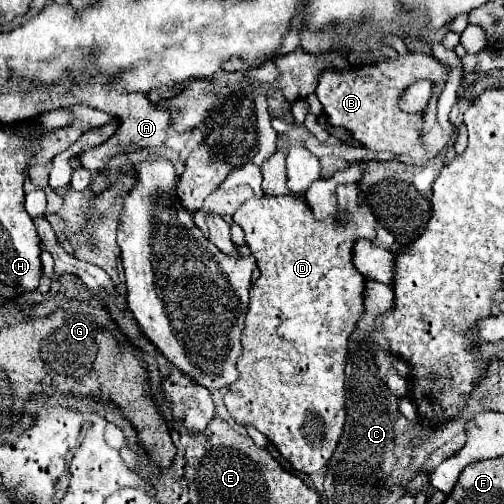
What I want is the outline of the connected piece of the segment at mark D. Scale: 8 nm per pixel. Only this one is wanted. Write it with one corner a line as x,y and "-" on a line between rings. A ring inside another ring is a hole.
339,185
337,187
337,201
339,201
339,209
337,215
327,217
325,221
315,221
313,213
309,209
307,203
301,203
299,199
295,199
293,195
281,195
281,197
271,197
271,195
263,195
263,197
251,197
247,199
235,213
233,213
233,221
245,231
245,241
247,247
251,249
251,255
257,259
257,267
261,271
261,277
257,279
257,283
251,287
251,301
249,301
249,311
247,311
247,319
245,319
245,329
243,329
243,353
237,361
237,369
239,369
239,379
229,387
227,395
223,397
223,403
227,407
227,411
231,413
231,417
241,423
241,425
253,425
257,431
261,431
275,447
277,451
301,473
317,473
319,469
323,469
337,445
337,439
341,437
343,431
343,423
345,423
345,375
343,375
343,365
345,365
345,355
347,355
347,337
349,333
355,329
355,323
359,321
359,317
365,313
365,277
355,269
355,265
351,263
351,253
353,253
353,245
357,239
365,237
365,239
373,239
375,237
375,215
369,207
359,207
359,187
357,185
-
343,211
349,213
349,221
339,221

